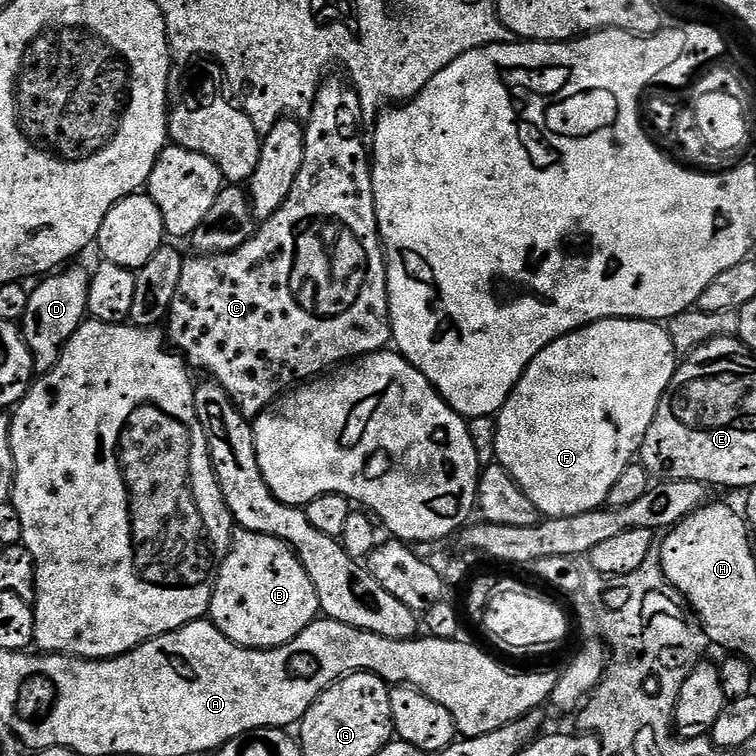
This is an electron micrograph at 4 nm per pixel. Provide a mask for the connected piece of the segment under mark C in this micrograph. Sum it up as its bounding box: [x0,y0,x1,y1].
[166,75,392,418]

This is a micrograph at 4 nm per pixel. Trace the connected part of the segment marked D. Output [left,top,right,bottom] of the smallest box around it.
[22,266,90,374]

